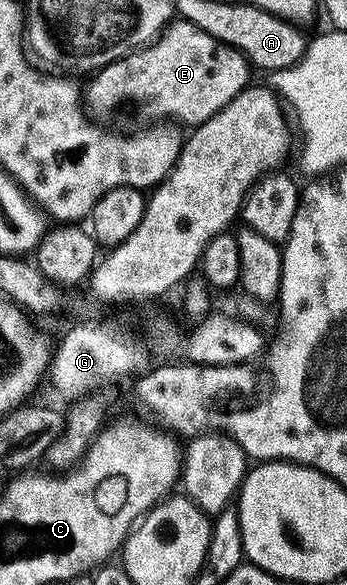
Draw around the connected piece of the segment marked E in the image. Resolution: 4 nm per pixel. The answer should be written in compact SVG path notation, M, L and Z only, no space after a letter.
M173 21L148 47L132 51L125 58L116 59L114 63L108 63L96 72L88 80L89 88L84 88L83 99L87 104L89 118L106 129L132 133L138 129L152 127L158 121L176 121L192 129L222 111L240 91L250 86L249 71L251 72L249 60L234 47L203 33L203 29L195 25Z

